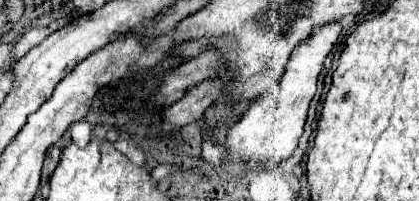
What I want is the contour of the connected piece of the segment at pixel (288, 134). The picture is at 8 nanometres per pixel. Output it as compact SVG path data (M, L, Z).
M331 23L325 27L317 27L313 37L305 43L301 43L287 63L287 71L279 85L279 95L271 103L251 103L245 115L229 127L227 131L227 151L229 159L233 163L251 163L255 167L259 165L271 165L269 163L269 147L275 145L275 165L289 159L299 143L299 137L303 135L303 125L307 119L309 103L315 95L315 83L323 69L323 61L337 43L337 37L341 33L341 23Z

